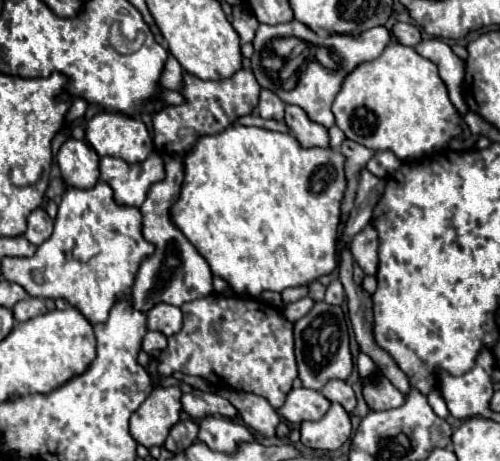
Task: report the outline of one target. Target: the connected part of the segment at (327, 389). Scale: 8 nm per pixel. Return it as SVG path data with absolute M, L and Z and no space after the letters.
M330 380L326 382L326 386L320 390L330 402L338 402L342 404L342 408L346 412L352 412L356 408L356 396L350 384L346 384L344 380Z

